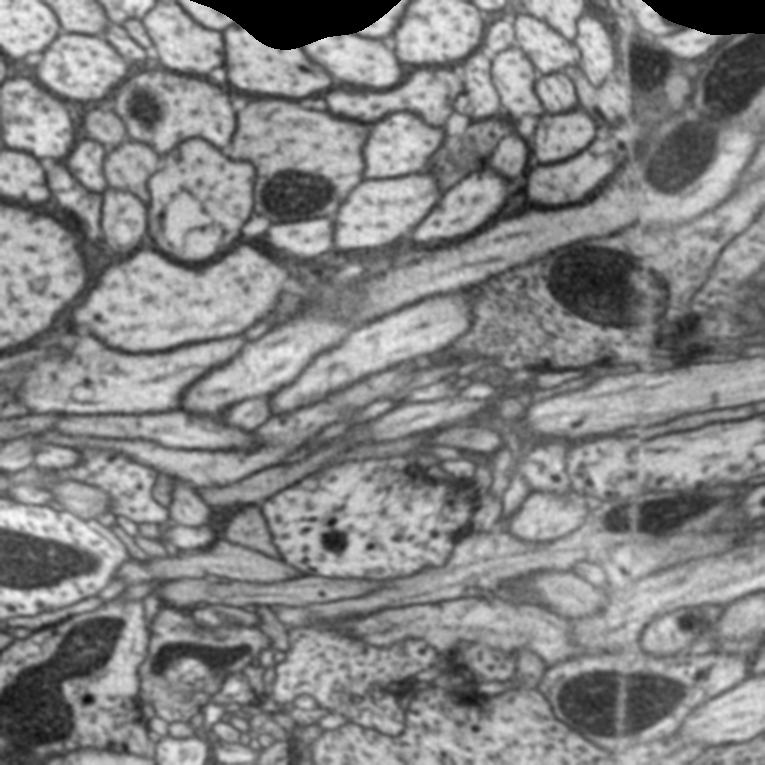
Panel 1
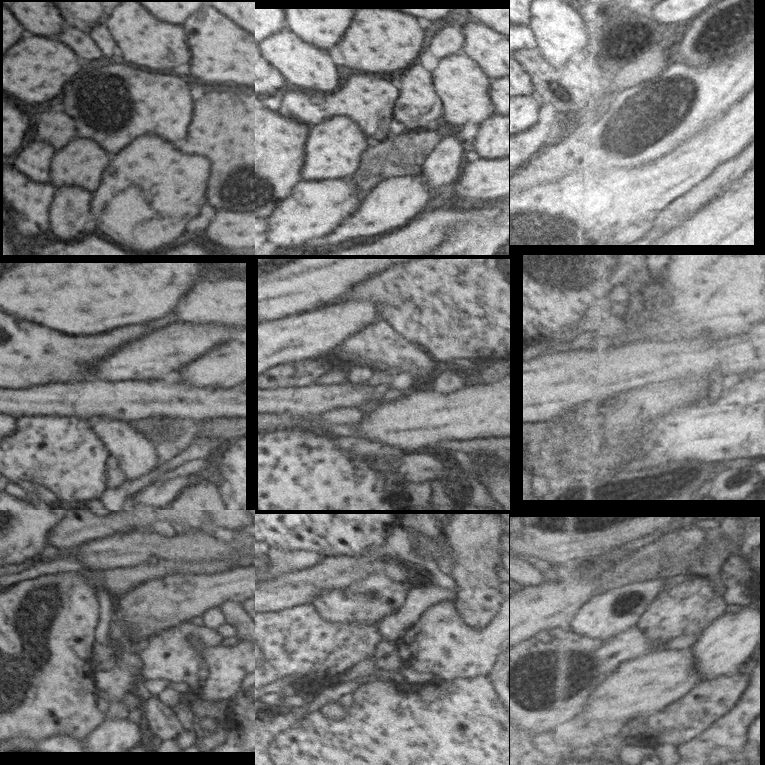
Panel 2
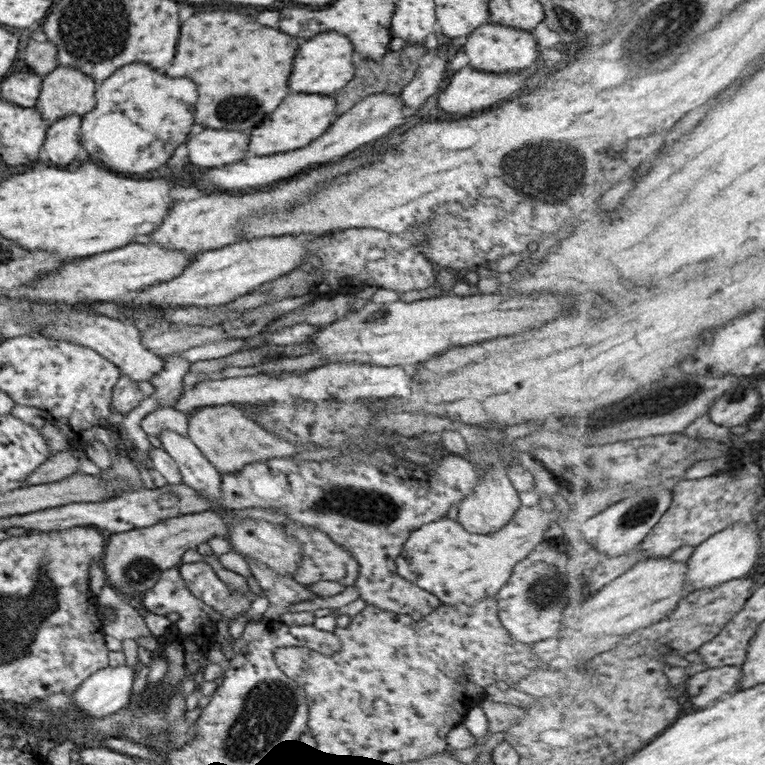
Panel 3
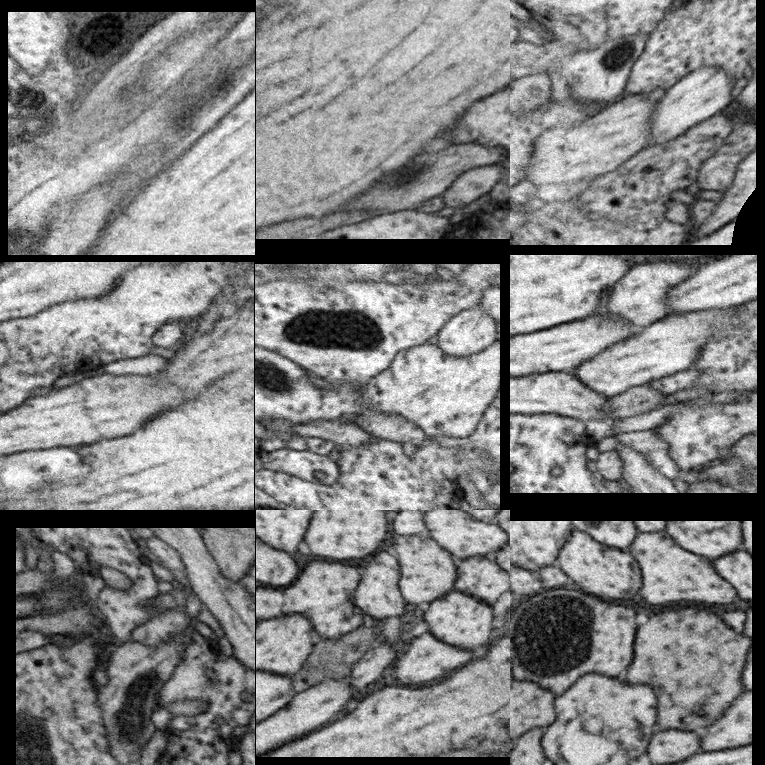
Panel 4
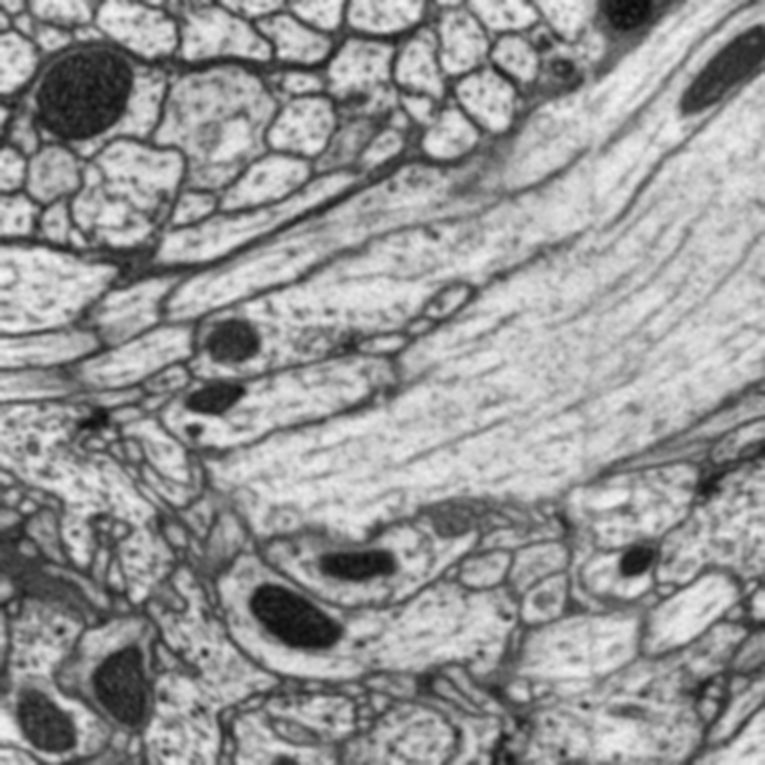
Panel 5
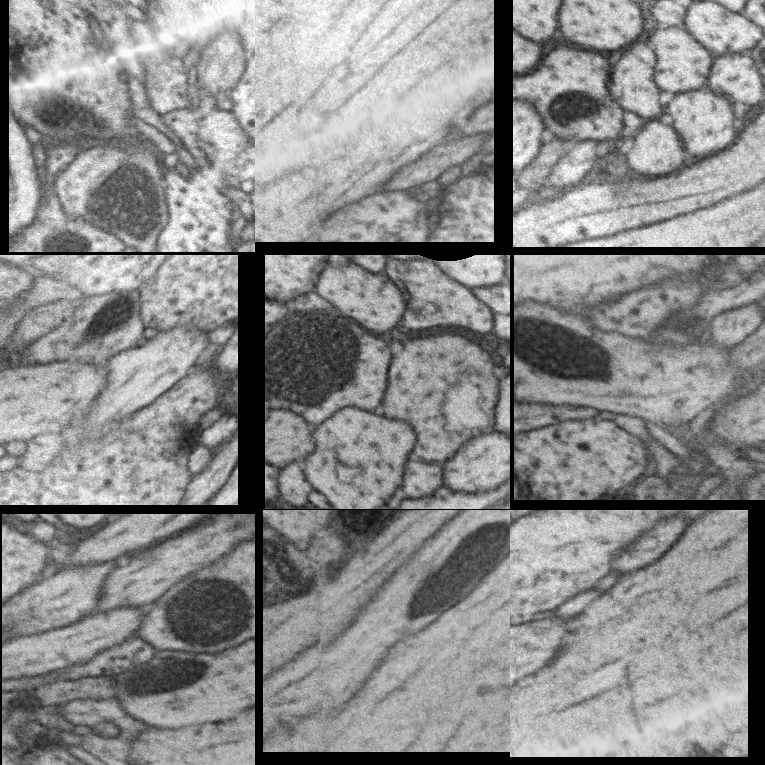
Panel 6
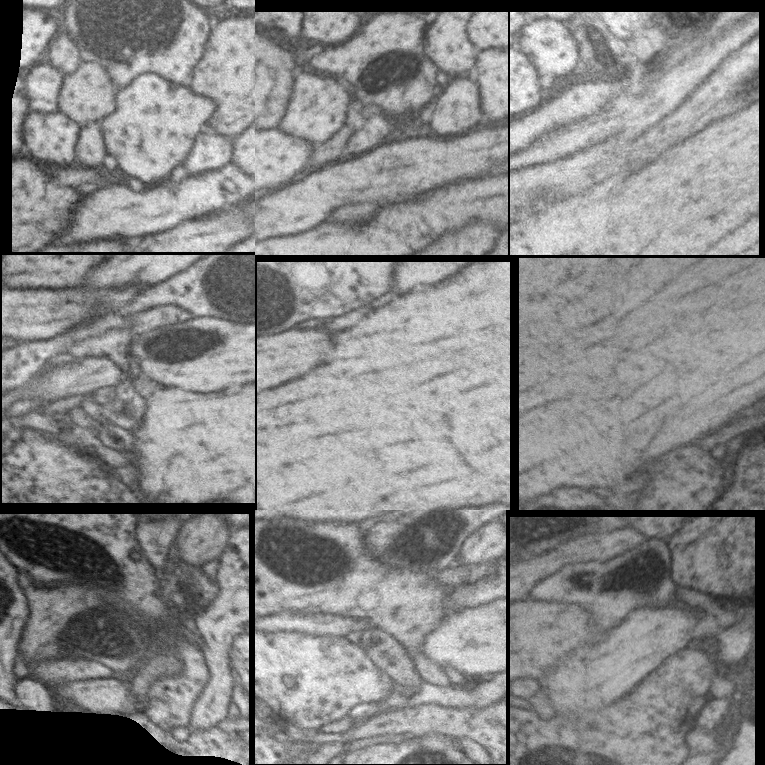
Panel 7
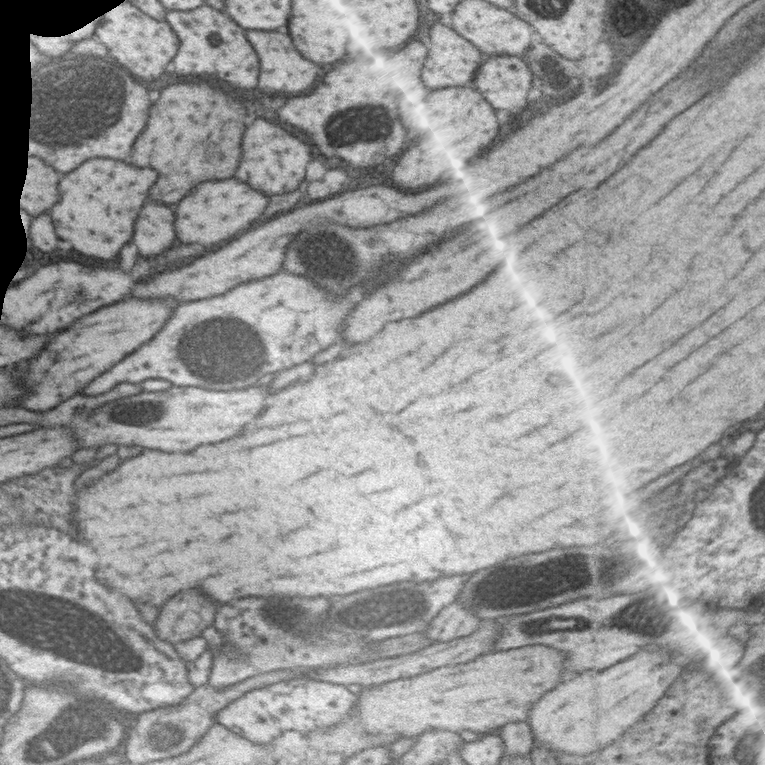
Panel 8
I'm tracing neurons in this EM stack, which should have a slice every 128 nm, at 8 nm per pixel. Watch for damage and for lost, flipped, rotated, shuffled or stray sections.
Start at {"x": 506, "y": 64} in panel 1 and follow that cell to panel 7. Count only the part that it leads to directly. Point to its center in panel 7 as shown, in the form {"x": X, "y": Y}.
{"x": 498, "y": 23}

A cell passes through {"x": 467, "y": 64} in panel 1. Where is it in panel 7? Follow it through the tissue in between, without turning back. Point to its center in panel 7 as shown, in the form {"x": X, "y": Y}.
{"x": 445, "y": 44}

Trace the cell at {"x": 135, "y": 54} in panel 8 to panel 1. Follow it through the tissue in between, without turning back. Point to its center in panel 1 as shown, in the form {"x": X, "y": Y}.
{"x": 184, "y": 46}

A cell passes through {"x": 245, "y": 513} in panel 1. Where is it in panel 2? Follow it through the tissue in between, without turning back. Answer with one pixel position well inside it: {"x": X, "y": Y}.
{"x": 199, "y": 506}

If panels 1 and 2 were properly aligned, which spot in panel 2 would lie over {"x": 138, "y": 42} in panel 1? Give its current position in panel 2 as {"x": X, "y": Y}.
{"x": 101, "y": 41}

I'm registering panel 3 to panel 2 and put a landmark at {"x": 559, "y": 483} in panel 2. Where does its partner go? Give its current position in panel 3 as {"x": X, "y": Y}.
{"x": 551, "y": 405}

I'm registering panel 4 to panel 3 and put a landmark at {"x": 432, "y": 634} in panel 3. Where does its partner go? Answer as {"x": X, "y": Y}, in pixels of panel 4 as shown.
{"x": 423, "y": 452}

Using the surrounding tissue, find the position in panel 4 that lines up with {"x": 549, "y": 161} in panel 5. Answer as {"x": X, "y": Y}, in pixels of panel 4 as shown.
{"x": 17, "y": 195}

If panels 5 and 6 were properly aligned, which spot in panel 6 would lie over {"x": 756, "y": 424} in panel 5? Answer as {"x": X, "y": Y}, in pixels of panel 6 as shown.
{"x": 482, "y": 141}

